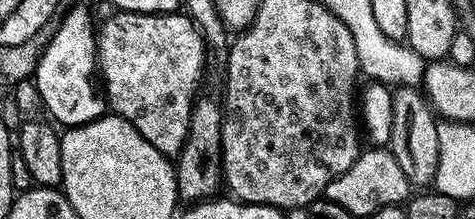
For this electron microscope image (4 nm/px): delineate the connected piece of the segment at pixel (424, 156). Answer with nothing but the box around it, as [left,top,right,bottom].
[387,85,439,188]

